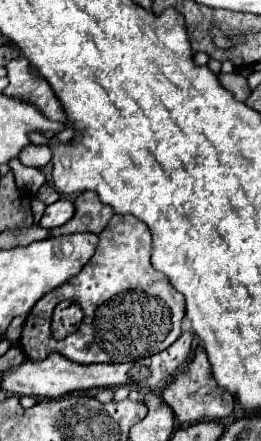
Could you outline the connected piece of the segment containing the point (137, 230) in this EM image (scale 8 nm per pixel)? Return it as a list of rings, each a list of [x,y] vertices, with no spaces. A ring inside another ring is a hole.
[[[115,214],[99,234],[97,252],[83,270],[65,286],[43,296],[27,314],[19,346],[33,362],[43,362],[53,352],[77,364],[135,362],[169,348],[183,332],[183,316],[185,298],[151,266],[151,232],[147,224],[133,216]],[[67,298],[79,302],[85,316],[77,332],[65,340],[55,340],[49,330],[51,314]]]

